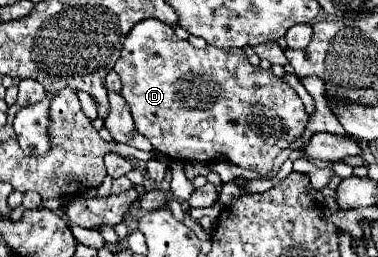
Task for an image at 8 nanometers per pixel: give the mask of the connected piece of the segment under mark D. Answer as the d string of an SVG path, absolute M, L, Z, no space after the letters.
M143 19L129 31L113 69L123 83L121 95L131 109L137 131L151 141L153 149L179 161L211 163L227 159L259 175L269 175L279 151L295 143L309 121L295 89L271 71L251 65L243 49L217 49L211 45L195 49L189 41L179 39L173 27L157 19Z

